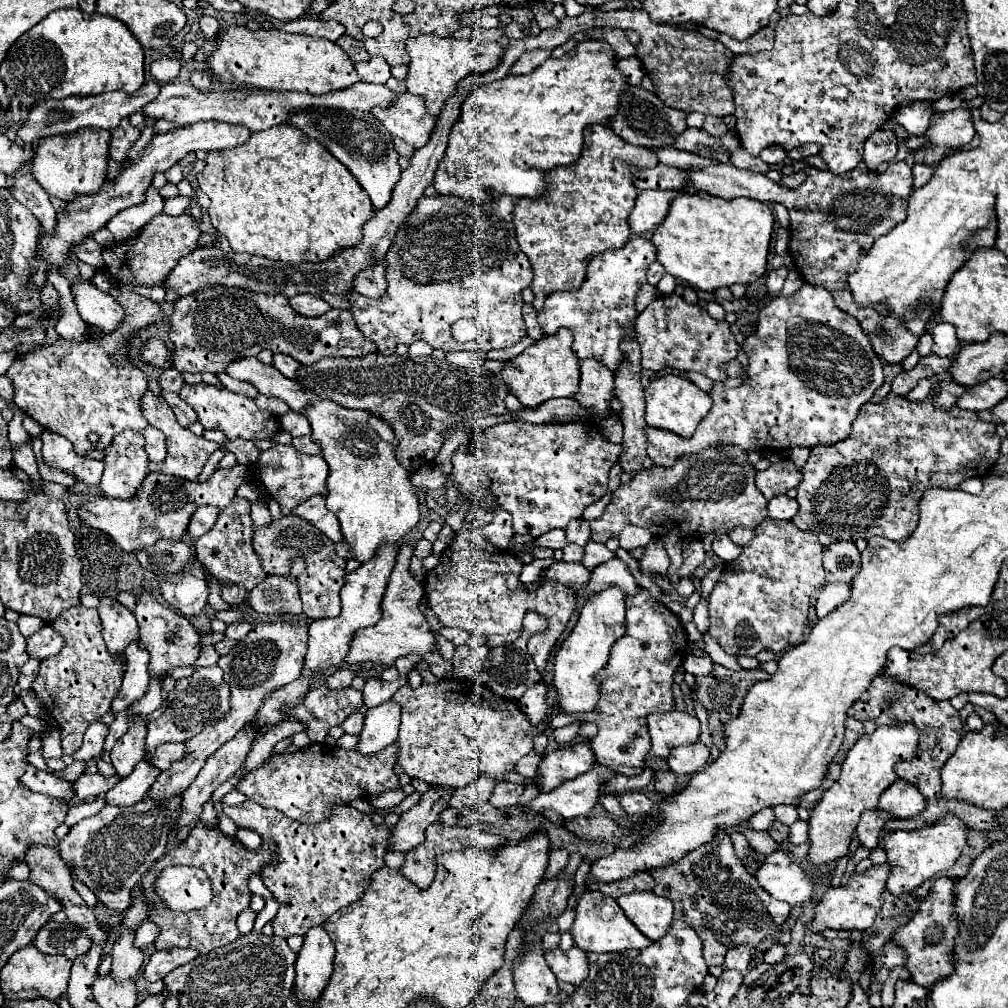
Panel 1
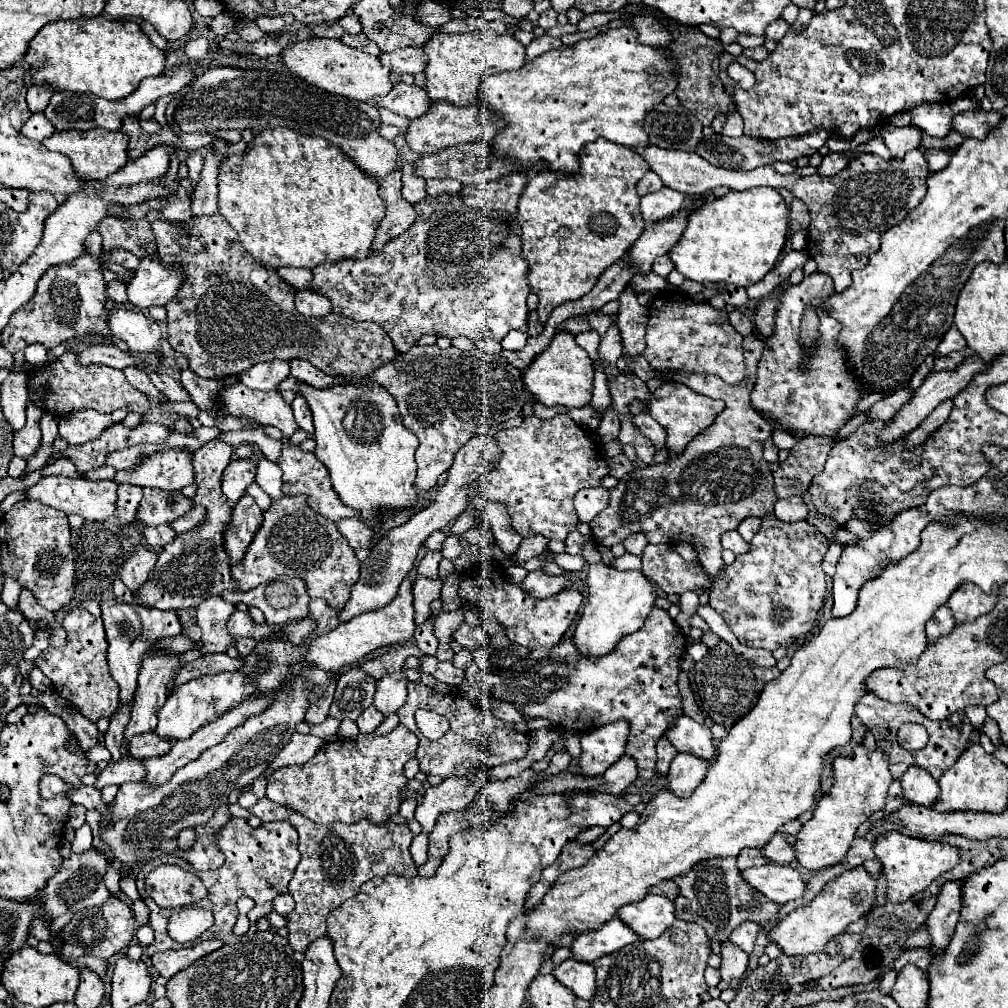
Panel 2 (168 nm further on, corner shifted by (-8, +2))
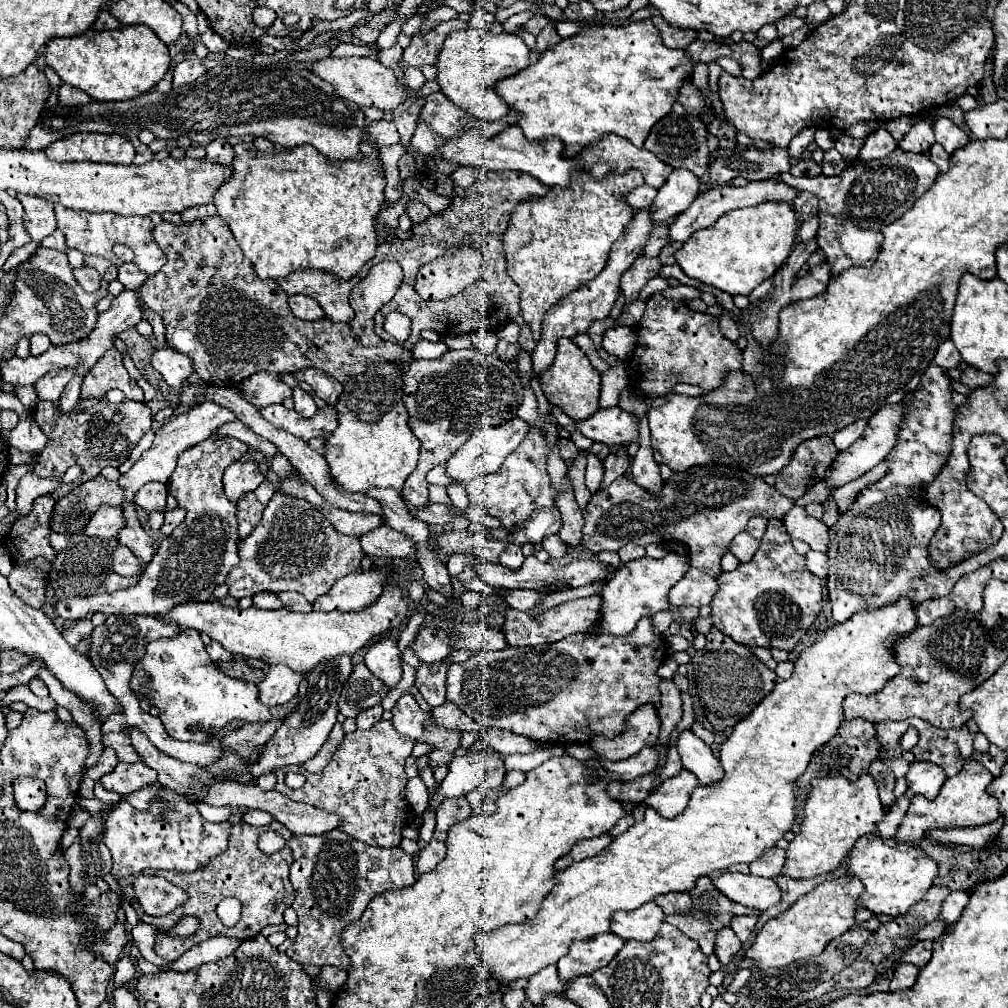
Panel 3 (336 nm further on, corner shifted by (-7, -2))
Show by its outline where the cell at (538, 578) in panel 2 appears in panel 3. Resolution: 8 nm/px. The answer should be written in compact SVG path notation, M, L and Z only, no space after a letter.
M497 590L497 598L505 600L509 608L531 612L541 602L541 592L535 590Z

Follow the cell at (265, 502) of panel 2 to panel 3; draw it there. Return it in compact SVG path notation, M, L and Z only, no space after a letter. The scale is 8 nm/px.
M263 482L257 490L255 490L255 494L257 494L257 500L263 504L263 506L267 506L269 504L269 500L271 500L271 496L275 494L275 488L273 488L273 484L271 482Z

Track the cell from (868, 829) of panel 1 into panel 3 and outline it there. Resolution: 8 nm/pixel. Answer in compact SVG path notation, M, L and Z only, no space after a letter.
M995 820L991 824L983 824L977 828L951 828L951 830L931 830L929 838L943 844L965 844L971 848L985 848L989 842L995 840L997 832L1001 830L1003 820Z

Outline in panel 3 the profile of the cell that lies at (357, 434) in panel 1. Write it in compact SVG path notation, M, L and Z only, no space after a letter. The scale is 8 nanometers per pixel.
M379 362L371 364L367 372L361 372L355 376L355 384L349 382L337 402L337 414L339 414L339 426L337 430L327 438L325 444L325 460L331 468L331 478L341 486L345 492L367 492L369 488L395 488L401 490L407 476L415 470L415 464L419 460L419 440L415 440L411 428L409 428L409 414L403 404L403 376L409 366L403 362Z

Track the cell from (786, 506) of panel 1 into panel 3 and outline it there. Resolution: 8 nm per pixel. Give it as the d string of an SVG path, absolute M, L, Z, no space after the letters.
M801 506L791 508L791 512L787 512L787 516L783 518L783 524L791 538L807 542L811 546L811 550L827 552L829 528L821 520L809 516L805 512L805 508L801 508Z

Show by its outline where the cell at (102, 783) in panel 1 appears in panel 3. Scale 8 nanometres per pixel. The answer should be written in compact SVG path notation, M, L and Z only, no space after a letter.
M119 762L111 774L101 778L101 784L107 790L115 790L121 796L127 796L127 794L131 794L147 784L153 784L153 782L157 782L155 770L145 768L141 762L135 762L135 764Z

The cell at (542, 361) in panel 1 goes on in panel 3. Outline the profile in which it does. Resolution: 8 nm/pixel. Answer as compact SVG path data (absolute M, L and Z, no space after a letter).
M569 338L559 340L557 344L557 356L549 370L545 370L539 378L543 386L543 394L547 400L555 406L559 406L571 420L587 420L599 410L599 392L601 392L601 376L591 366L583 350Z

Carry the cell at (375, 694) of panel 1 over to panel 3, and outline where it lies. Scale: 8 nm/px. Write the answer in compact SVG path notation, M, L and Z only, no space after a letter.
M649 618L639 620L631 636L587 634L567 636L547 646L511 646L501 652L475 652L467 662L449 666L449 702L457 704L471 720L489 728L503 728L541 744L585 744L593 736L619 736L625 720L643 704L659 708L659 682L655 674L667 656L667 644L653 634Z

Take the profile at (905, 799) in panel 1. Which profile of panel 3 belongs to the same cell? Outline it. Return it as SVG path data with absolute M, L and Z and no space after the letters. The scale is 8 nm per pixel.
M931 762L911 764L911 768L907 772L909 790L915 794L923 794L929 800L933 800L939 794L945 778L947 778L945 772L941 768L937 768L937 764L931 764Z

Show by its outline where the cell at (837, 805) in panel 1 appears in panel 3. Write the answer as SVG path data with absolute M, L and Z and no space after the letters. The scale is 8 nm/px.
M869 774L861 776L857 782L843 780L843 776L813 778L811 792L803 808L801 832L793 838L793 842L789 842L781 874L797 880L809 880L837 870L855 840L863 834L877 834L877 822L883 818L885 810L879 800L879 790Z

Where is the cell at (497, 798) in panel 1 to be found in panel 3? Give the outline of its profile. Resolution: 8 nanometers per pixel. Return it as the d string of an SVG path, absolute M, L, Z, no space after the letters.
M645 774L645 776L639 776L635 780L629 780L629 782L611 782L609 784L609 794L615 798L615 800L629 800L629 802L635 802L635 804L641 804L649 792L659 784L659 778L655 774Z

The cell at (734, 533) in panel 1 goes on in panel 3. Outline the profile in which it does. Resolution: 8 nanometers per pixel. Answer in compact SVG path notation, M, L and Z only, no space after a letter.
M761 516L751 518L751 520L749 520L749 524L747 524L747 532L749 532L753 538L757 538L757 540L761 540L761 538L763 538L765 528L767 528L767 520L765 520L765 518L761 518Z

